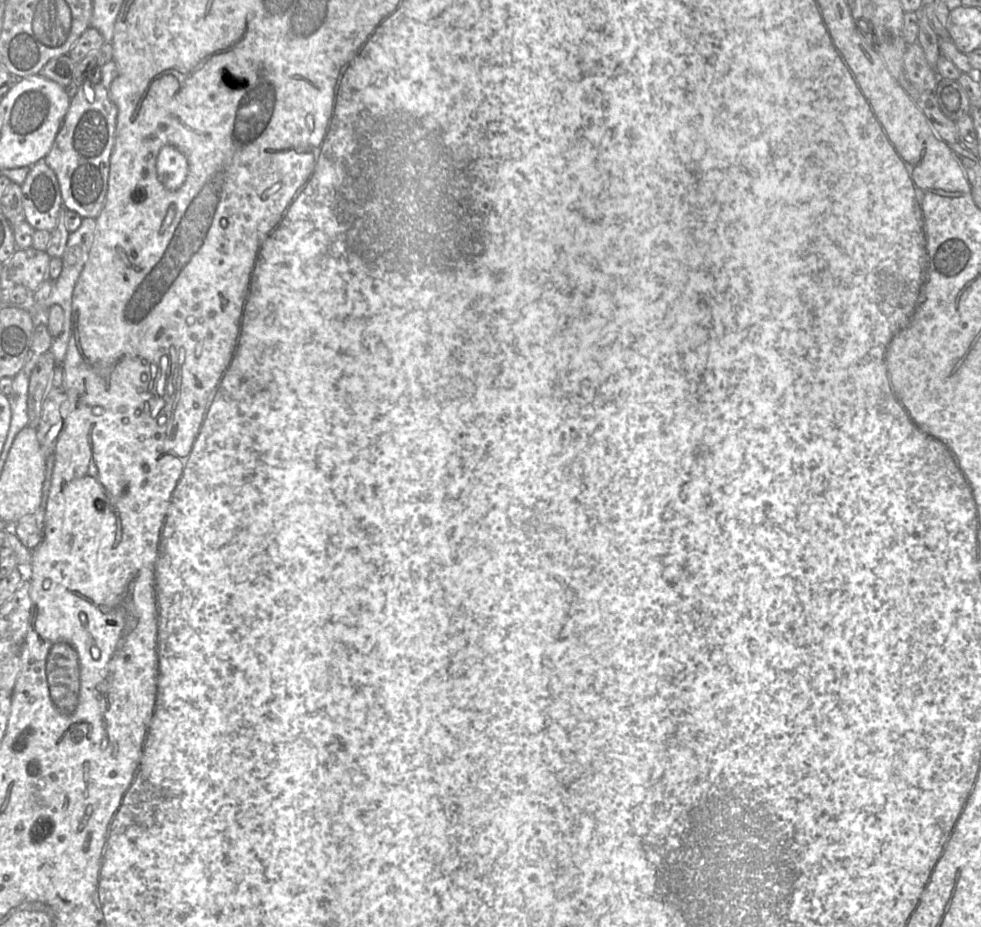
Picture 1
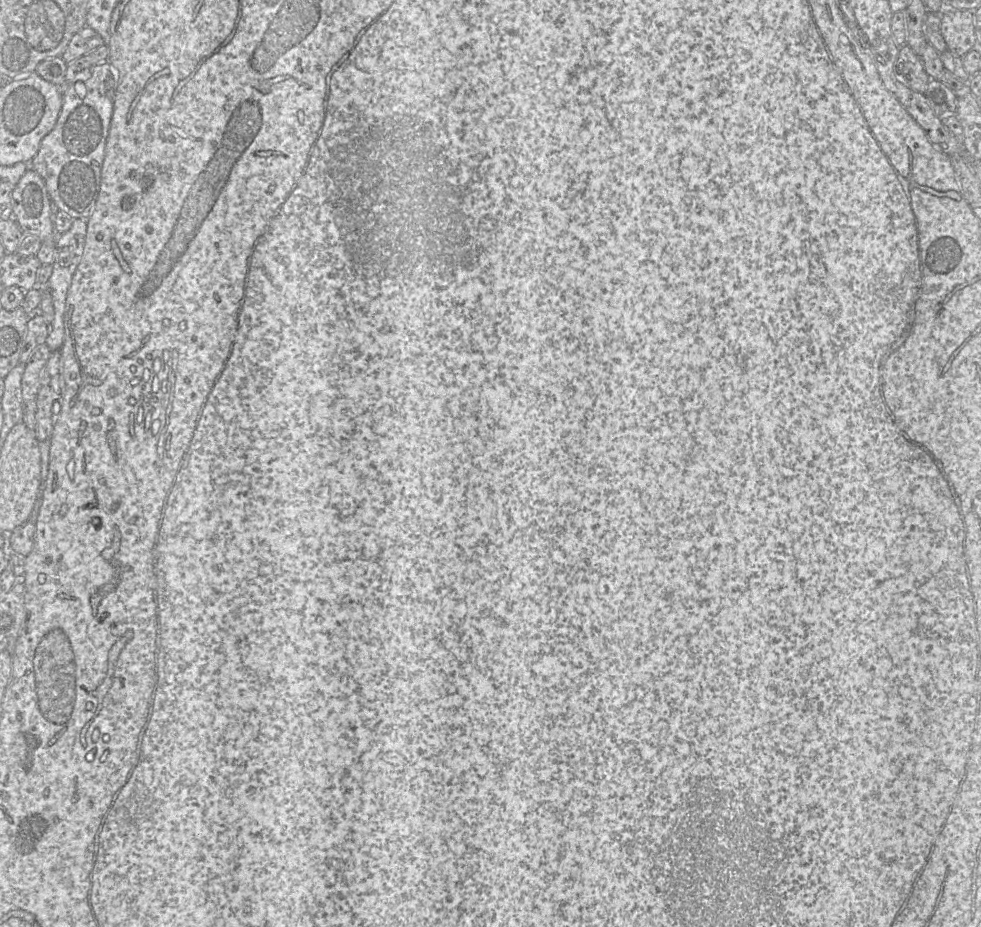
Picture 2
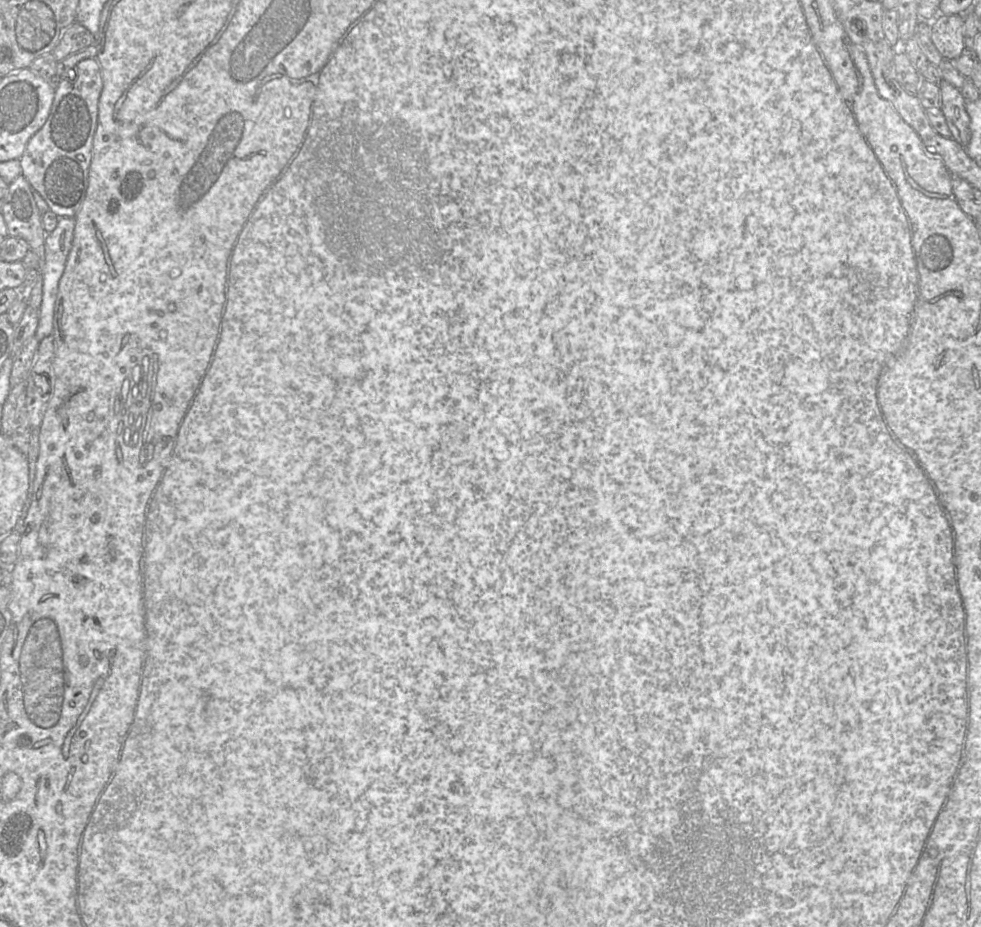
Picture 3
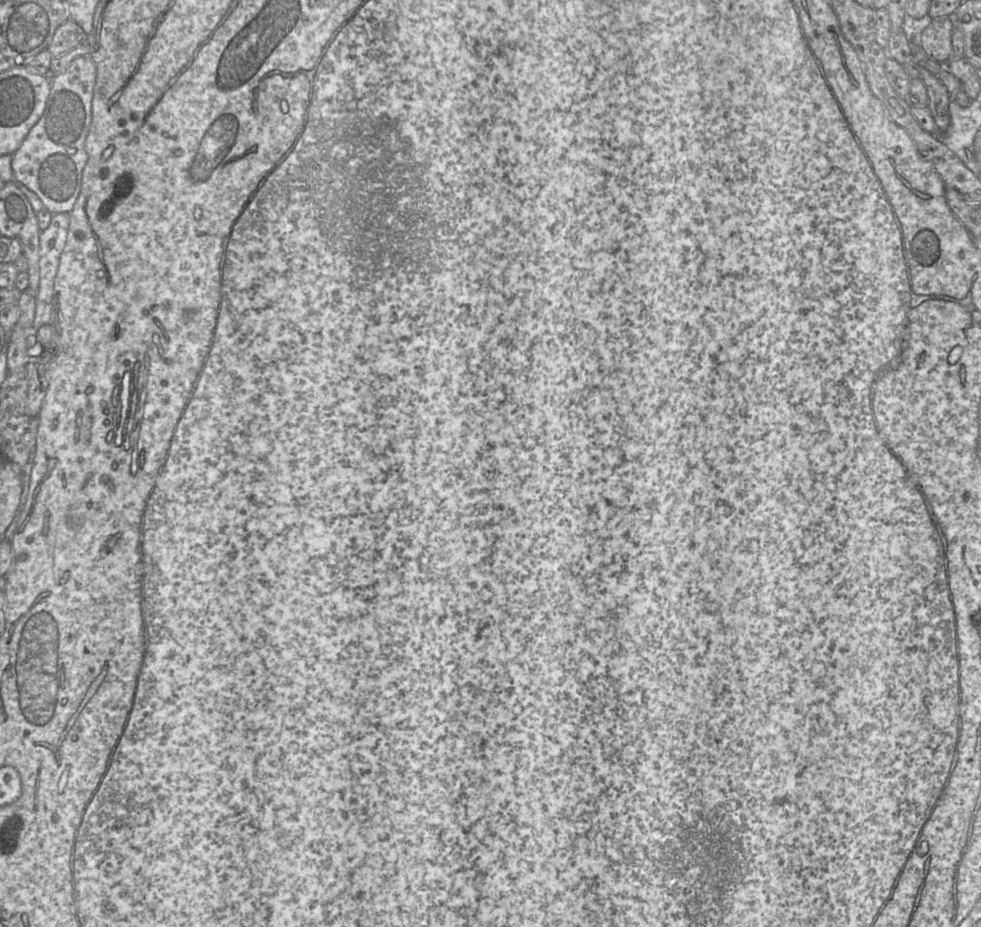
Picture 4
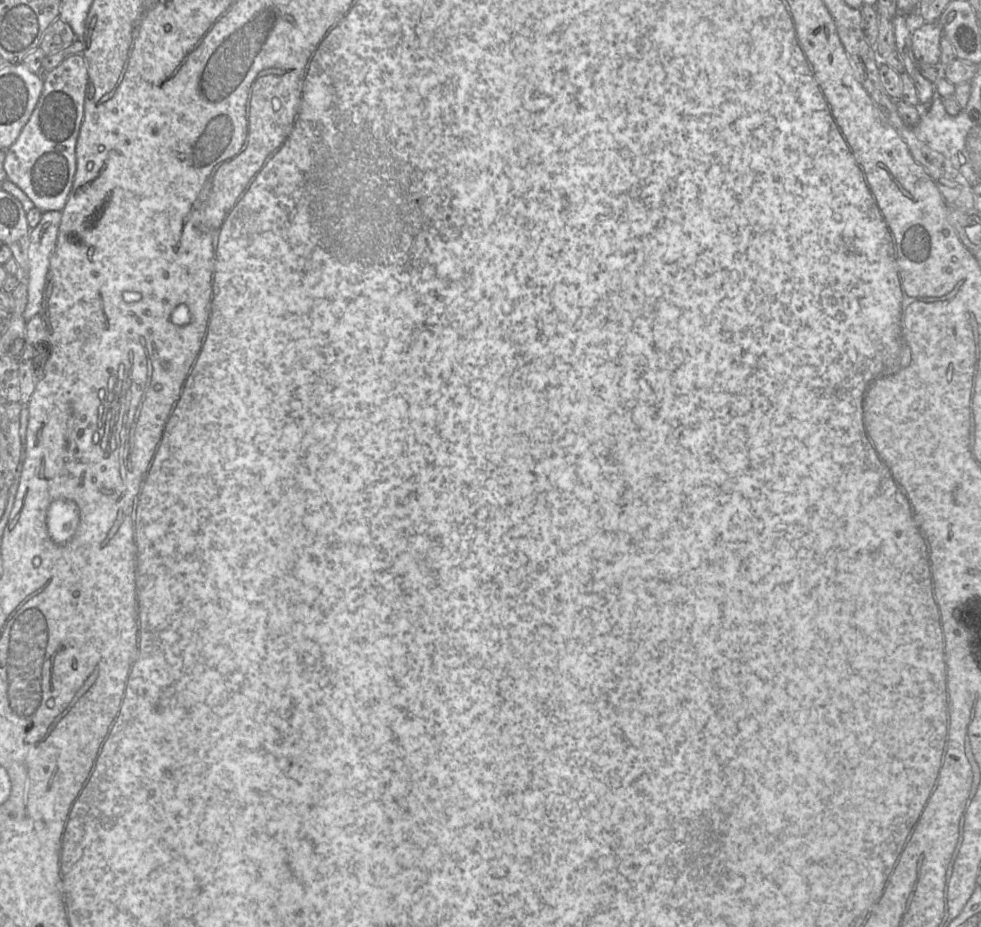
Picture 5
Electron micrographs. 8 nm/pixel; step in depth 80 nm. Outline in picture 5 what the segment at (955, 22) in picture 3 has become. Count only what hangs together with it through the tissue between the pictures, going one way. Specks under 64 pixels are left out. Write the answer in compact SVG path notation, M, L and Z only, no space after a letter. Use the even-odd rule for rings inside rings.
M936 22L925 23L912 33L910 47L917 64L939 63L941 38L941 29Z

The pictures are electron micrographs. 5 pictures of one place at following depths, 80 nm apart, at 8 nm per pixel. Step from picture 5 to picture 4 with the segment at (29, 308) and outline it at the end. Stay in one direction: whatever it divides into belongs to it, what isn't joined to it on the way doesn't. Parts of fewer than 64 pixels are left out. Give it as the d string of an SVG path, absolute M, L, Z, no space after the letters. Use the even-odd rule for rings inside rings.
M70 214L52 215L49 226L39 235L39 287L35 296L35 317L32 327L51 324L54 285L60 258L68 237Z

